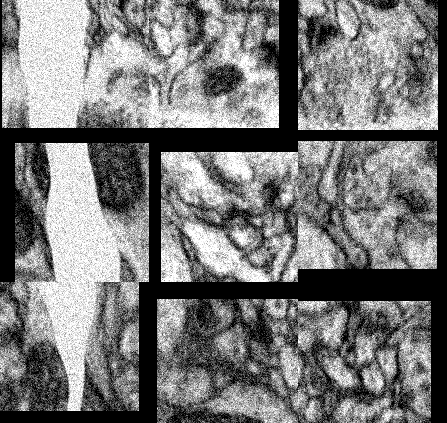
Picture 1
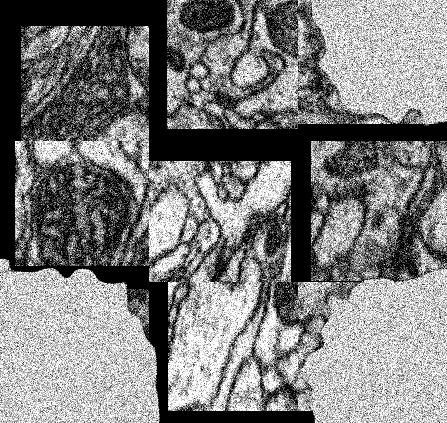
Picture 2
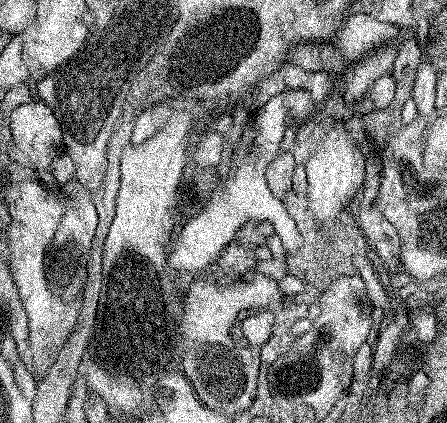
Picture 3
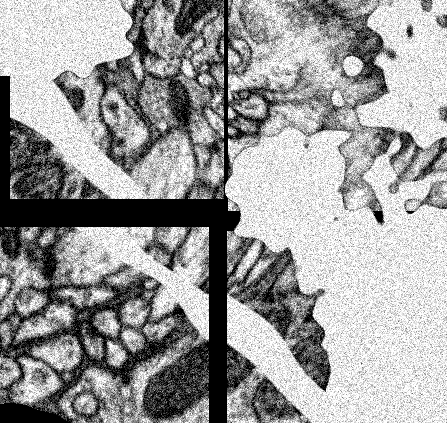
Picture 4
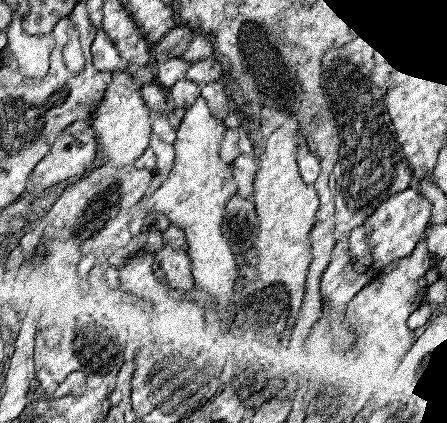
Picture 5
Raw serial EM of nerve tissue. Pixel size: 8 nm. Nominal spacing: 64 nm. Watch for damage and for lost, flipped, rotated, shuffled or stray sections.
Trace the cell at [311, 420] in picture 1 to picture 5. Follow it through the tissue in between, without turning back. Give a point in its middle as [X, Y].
[199, 47]

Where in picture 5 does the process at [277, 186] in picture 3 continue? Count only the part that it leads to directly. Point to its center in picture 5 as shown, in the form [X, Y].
[164, 151]

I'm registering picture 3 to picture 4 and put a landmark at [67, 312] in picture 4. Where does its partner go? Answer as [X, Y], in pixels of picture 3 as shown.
[346, 86]

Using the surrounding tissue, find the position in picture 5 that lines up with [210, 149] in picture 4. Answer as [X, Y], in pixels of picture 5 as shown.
[151, 170]

